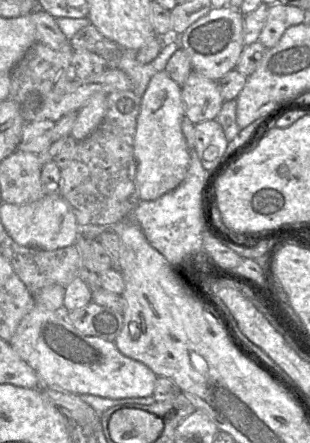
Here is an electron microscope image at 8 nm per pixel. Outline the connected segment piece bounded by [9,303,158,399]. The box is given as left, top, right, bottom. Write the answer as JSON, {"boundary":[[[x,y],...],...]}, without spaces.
{"boundary":[[[36,303],[36,305],[21,320],[15,331],[14,336],[9,341],[17,354],[37,373],[43,384],[43,386],[39,387],[39,389],[51,388],[54,390],[70,392],[76,395],[91,394],[111,399],[141,398],[153,395],[155,382],[158,376],[152,370],[150,370],[145,364],[124,356],[116,347],[113,341],[107,341],[102,338],[86,336],[82,334],[68,321],[66,313],[66,309],[61,309],[59,311],[50,311],[44,308],[44,306]]]}

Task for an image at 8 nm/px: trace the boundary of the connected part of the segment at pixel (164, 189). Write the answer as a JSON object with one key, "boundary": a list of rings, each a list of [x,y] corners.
{"boundary":[[[165,70],[158,72],[141,97],[134,139],[135,184],[139,200],[155,200],[175,189],[184,179],[189,167],[188,146],[182,131],[184,117],[181,86]]]}

